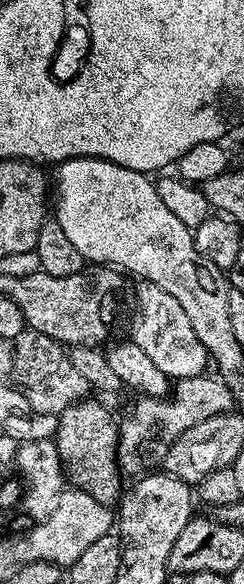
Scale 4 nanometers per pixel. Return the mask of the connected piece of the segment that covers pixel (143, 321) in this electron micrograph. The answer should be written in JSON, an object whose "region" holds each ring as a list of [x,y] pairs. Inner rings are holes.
{"region":[[[140,280],[134,288],[134,304],[136,300],[136,325],[130,332],[130,338],[142,351],[166,374],[169,381],[175,382],[205,375],[209,367],[208,351],[202,342],[198,342],[198,334],[194,334],[194,326],[190,326],[190,318],[186,318],[186,310],[174,302],[171,294],[166,294],[162,286],[154,286],[154,282]]]}

